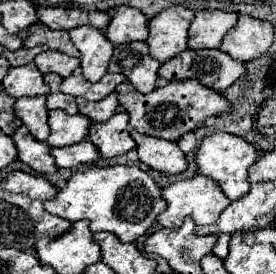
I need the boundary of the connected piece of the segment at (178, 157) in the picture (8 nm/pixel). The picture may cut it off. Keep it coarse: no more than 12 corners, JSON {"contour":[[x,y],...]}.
{"contour":[[134,129],[138,157],[162,173],[182,173],[186,157],[174,141]]}

